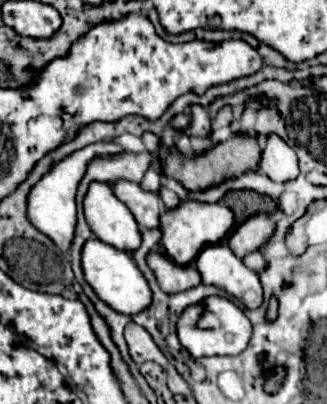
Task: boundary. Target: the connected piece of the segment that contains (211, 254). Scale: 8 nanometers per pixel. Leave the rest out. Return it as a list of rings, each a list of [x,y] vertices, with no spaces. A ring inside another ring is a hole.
[[[225,242],[205,246],[197,254],[195,266],[205,284],[213,284],[233,294],[247,308],[261,306],[263,290],[257,272],[249,270]]]

